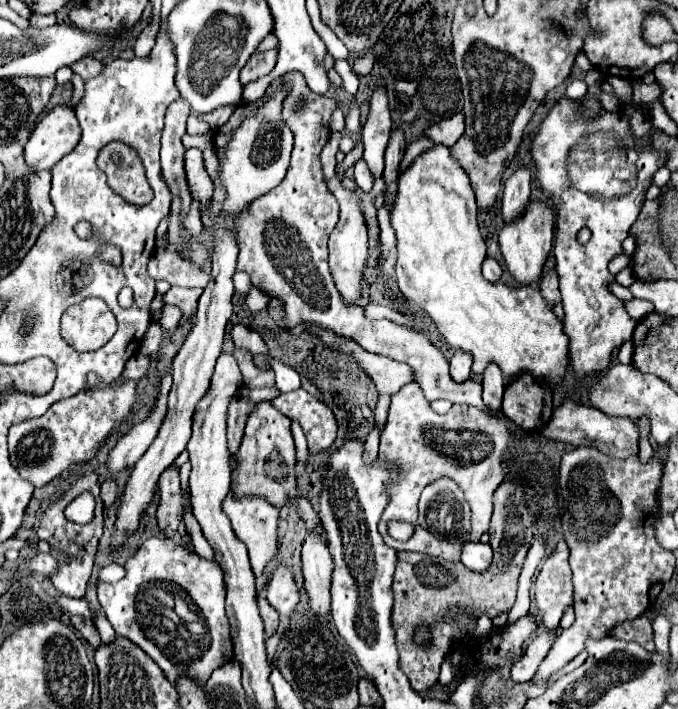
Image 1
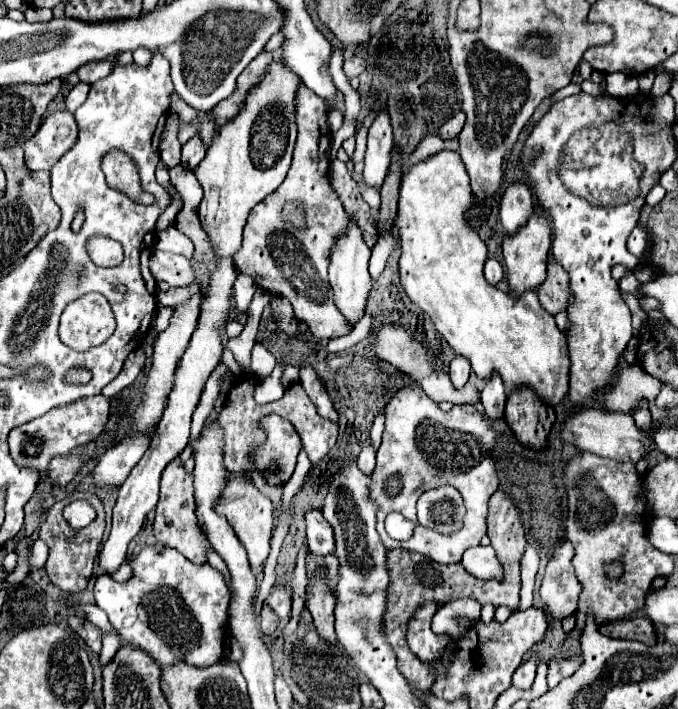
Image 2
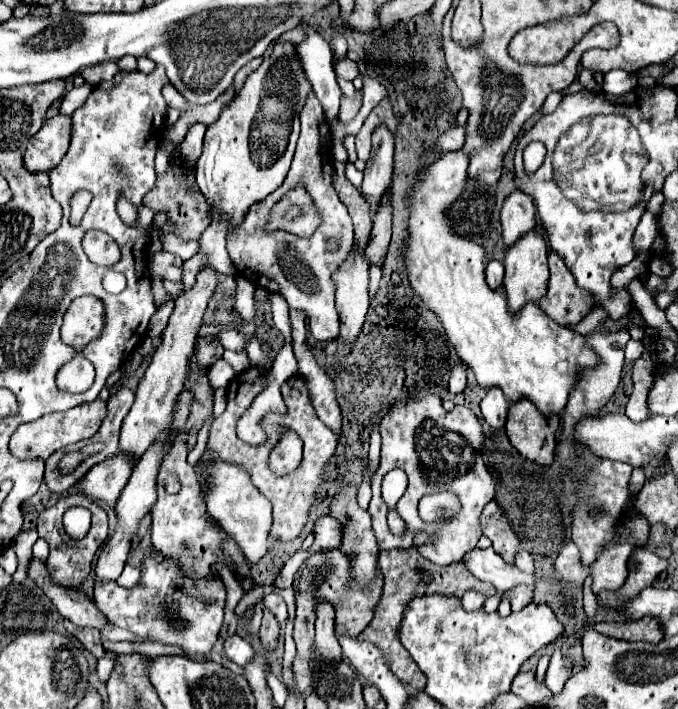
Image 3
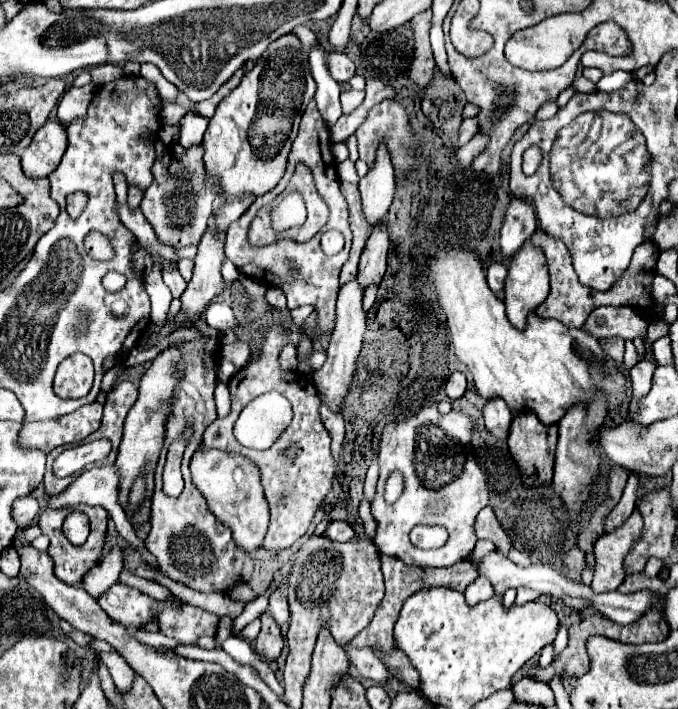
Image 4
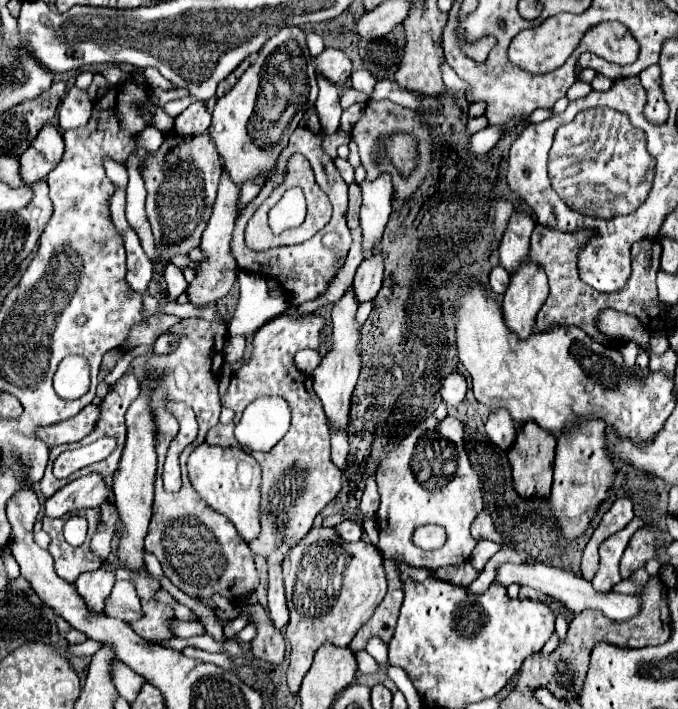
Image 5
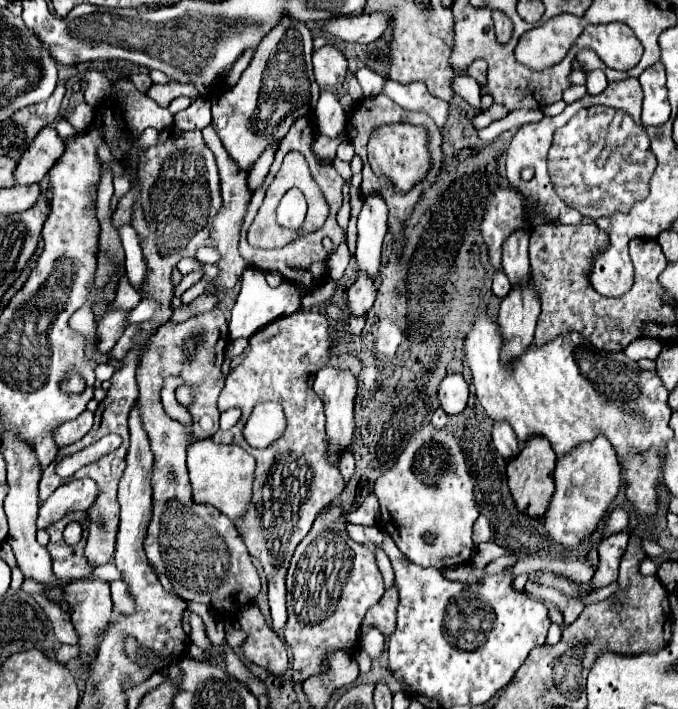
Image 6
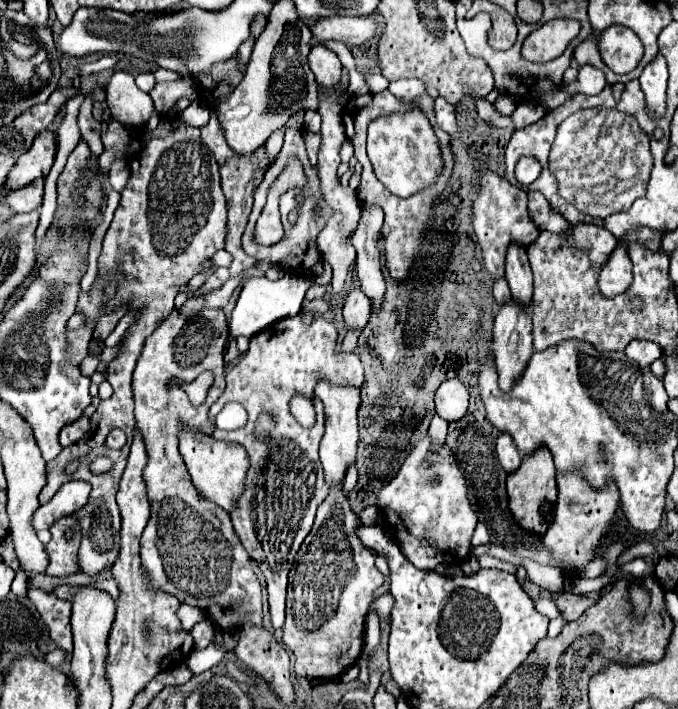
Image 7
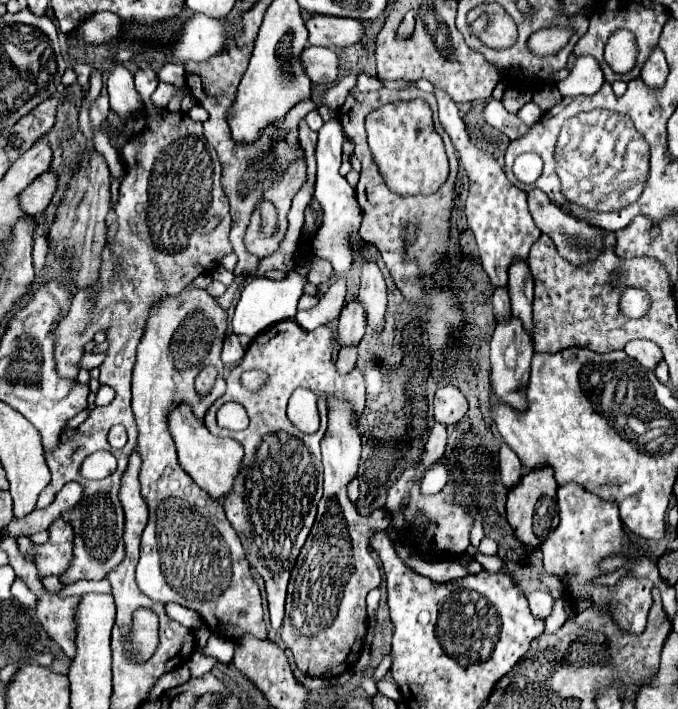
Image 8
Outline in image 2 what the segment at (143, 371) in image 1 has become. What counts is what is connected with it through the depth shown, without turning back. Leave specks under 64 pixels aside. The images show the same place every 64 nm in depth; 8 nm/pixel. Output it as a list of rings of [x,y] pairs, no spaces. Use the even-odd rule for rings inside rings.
[[[141,348],[130,353],[120,374],[106,385],[101,393],[107,398],[119,395],[122,390],[136,380],[140,371],[145,366],[146,359],[147,357]]]

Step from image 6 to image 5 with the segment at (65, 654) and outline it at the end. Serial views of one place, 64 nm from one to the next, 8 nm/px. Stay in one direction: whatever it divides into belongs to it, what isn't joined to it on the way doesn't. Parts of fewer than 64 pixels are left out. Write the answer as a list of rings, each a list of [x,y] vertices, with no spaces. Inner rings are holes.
[[[87,639],[85,642],[81,644],[75,644],[68,646],[68,650],[66,650],[67,655],[71,656],[87,656],[92,657],[100,648],[102,647],[102,643],[94,641],[92,639]]]

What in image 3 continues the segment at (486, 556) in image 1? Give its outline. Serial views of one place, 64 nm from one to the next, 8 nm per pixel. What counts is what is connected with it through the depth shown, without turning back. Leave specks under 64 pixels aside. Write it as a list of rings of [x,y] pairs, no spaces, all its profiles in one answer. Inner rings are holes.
[[[492,548],[488,550],[472,550],[464,556],[464,564],[466,568],[480,580],[492,584],[496,588],[496,594],[494,597],[490,597],[482,606],[482,609],[487,613],[493,613],[497,611],[498,606],[502,599],[502,594],[518,584],[528,584],[528,586],[536,586],[544,576],[534,572],[534,574],[526,574],[526,572],[520,572],[514,564],[508,564],[504,562]]]

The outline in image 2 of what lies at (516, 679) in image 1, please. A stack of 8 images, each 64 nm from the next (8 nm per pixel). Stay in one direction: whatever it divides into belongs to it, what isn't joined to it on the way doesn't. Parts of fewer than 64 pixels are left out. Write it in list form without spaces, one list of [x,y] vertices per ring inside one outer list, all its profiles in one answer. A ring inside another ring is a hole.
[[[532,658],[530,662],[524,662],[518,666],[518,670],[514,672],[514,680],[512,680],[512,686],[520,688],[520,690],[530,690],[532,684],[534,684],[534,674],[536,674],[536,666],[538,666],[538,660]]]

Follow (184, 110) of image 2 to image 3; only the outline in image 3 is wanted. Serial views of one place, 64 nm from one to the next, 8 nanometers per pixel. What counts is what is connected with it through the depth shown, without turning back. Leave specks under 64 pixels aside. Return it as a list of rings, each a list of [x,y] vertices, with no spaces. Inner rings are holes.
[[[164,84],[164,92],[162,92],[162,96],[164,96],[164,100],[166,100],[168,106],[174,106],[174,108],[178,108],[178,110],[182,110],[182,112],[188,108],[184,96],[182,96],[172,84]]]

